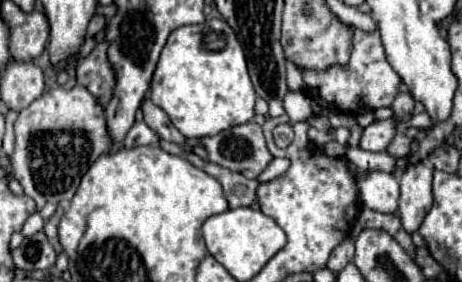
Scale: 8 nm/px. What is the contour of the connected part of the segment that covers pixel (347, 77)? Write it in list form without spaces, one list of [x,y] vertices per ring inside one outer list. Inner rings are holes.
[[[348,26],[352,30],[352,52],[348,66],[328,66],[326,70],[314,70],[314,68],[300,68],[300,74],[304,78],[304,86],[308,90],[308,96],[324,100],[330,108],[344,112],[344,114],[360,114],[362,110],[380,110],[390,108],[390,102],[394,100],[394,94],[400,86],[400,76],[392,70],[384,56],[384,46],[380,42],[378,28],[372,32],[360,30],[356,26]]]

